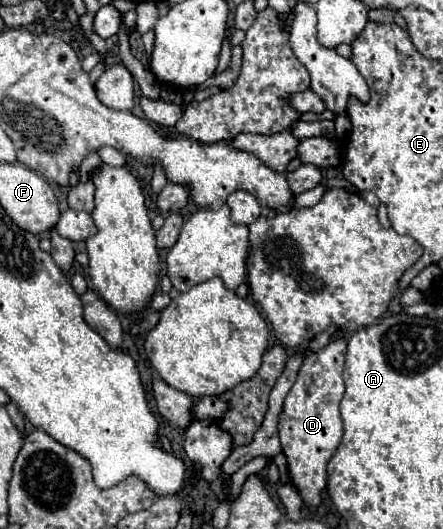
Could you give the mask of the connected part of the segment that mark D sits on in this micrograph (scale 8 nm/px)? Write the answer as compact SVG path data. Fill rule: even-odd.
M337 337L325 349L311 353L299 371L295 385L285 397L283 411L279 415L279 439L287 457L291 483L301 493L303 501L311 507L321 505L323 491L327 489L327 461L335 455L335 449L343 439L343 421L339 415L339 403L345 393L341 371L345 365L347 341Z

